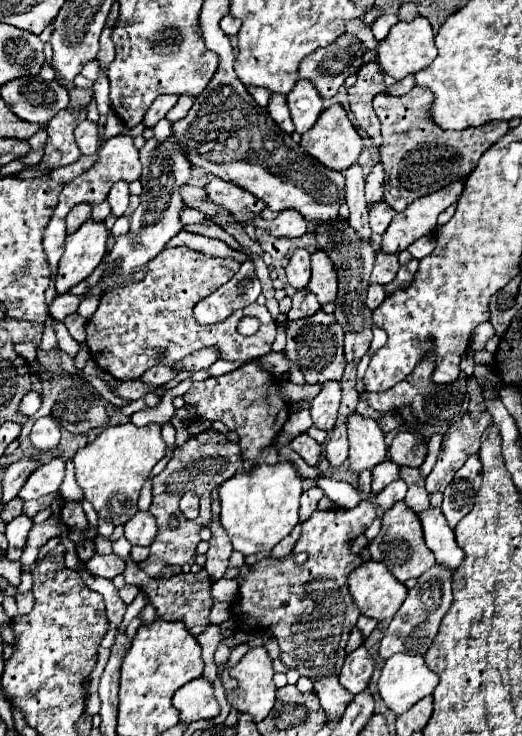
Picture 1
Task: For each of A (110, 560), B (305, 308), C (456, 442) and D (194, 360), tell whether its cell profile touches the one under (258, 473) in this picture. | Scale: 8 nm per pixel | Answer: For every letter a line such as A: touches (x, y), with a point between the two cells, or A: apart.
A: apart
B: apart
C: apart
D: apart

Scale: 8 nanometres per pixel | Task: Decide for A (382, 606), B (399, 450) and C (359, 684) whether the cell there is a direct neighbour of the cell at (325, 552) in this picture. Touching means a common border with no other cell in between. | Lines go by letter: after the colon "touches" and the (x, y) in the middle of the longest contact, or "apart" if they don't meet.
A: touches (349, 589)
B: apart
C: touches (339, 679)

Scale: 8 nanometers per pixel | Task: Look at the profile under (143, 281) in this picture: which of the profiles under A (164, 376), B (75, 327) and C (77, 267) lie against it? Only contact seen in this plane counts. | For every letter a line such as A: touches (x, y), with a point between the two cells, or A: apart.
A: touches (153, 367)
B: touches (85, 332)
C: apart

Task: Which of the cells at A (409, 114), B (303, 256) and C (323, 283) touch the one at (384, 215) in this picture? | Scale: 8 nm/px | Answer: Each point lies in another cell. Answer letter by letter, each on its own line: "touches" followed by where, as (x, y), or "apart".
A: touches (390, 206)
B: apart
C: apart

